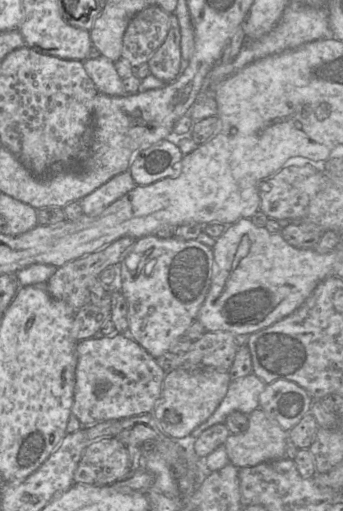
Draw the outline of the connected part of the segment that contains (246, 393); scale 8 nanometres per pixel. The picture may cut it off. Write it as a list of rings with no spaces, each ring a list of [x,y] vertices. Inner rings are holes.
[[[254,373],[231,380],[225,397],[213,414],[195,428],[189,436],[175,440],[183,449],[186,449],[204,430],[214,424],[224,423],[230,413],[240,411],[249,415],[259,407],[260,394],[265,386],[266,384]]]

